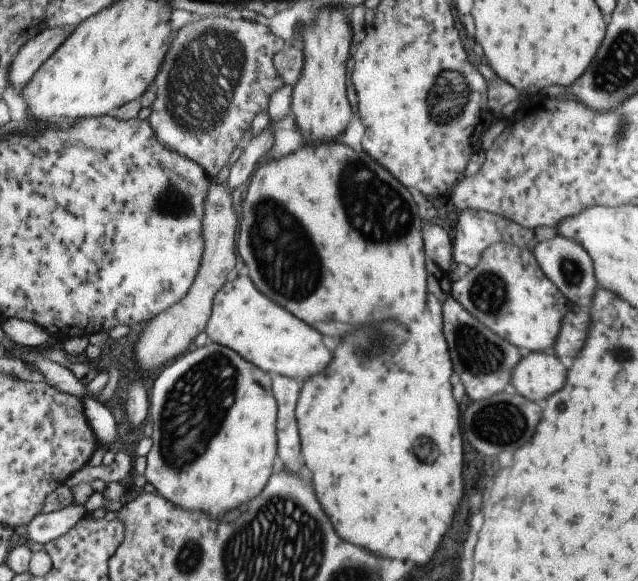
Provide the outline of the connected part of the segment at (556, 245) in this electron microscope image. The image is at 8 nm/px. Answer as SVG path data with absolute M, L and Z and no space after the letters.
M555 236L535 243L530 251L541 272L557 287L557 290L571 304L588 312L592 292L597 288L597 284L592 271L591 259L587 256L586 250L583 250L583 247L574 240Z

